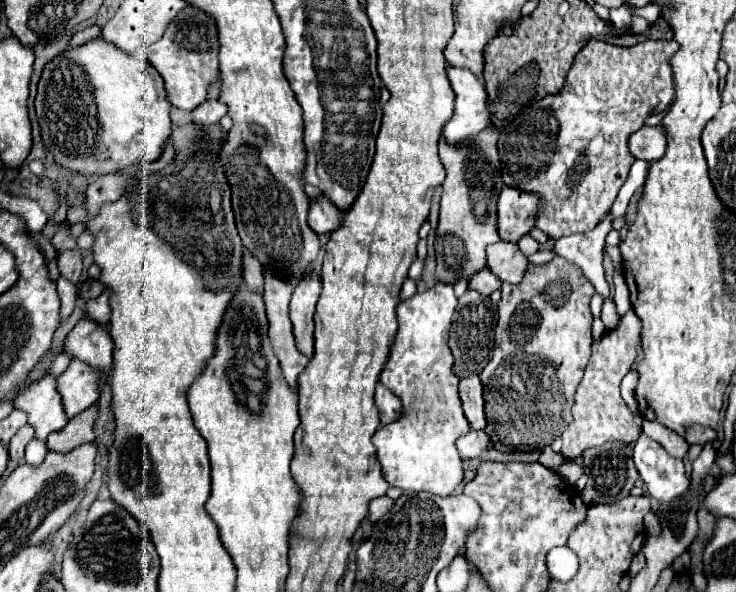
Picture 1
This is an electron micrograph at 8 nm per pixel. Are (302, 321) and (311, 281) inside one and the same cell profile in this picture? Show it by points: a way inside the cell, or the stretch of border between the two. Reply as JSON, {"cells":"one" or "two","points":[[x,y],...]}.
{"cells":"one","points":[[306,301]]}

